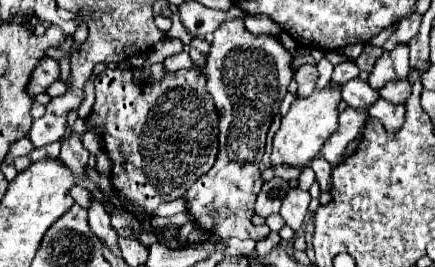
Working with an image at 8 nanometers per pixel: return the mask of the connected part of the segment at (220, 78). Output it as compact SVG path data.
M232 20L222 24L222 28L214 30L214 40L210 44L210 52L206 58L206 90L212 94L214 104L220 114L220 152L218 160L206 172L206 176L198 178L194 186L186 190L186 196L182 200L186 202L184 214L196 224L198 230L206 234L214 234L218 230L218 236L228 238L252 238L256 242L265 240L270 234L266 225L254 226L252 224L252 212L254 212L254 200L260 192L264 180L260 174L260 158L264 156L264 144L266 144L266 132L272 124L272 118L278 114L278 108L282 104L282 98L286 96L286 86L290 84L294 70L292 70L294 54L282 46L282 42L276 36L256 36L246 30L242 20Z

